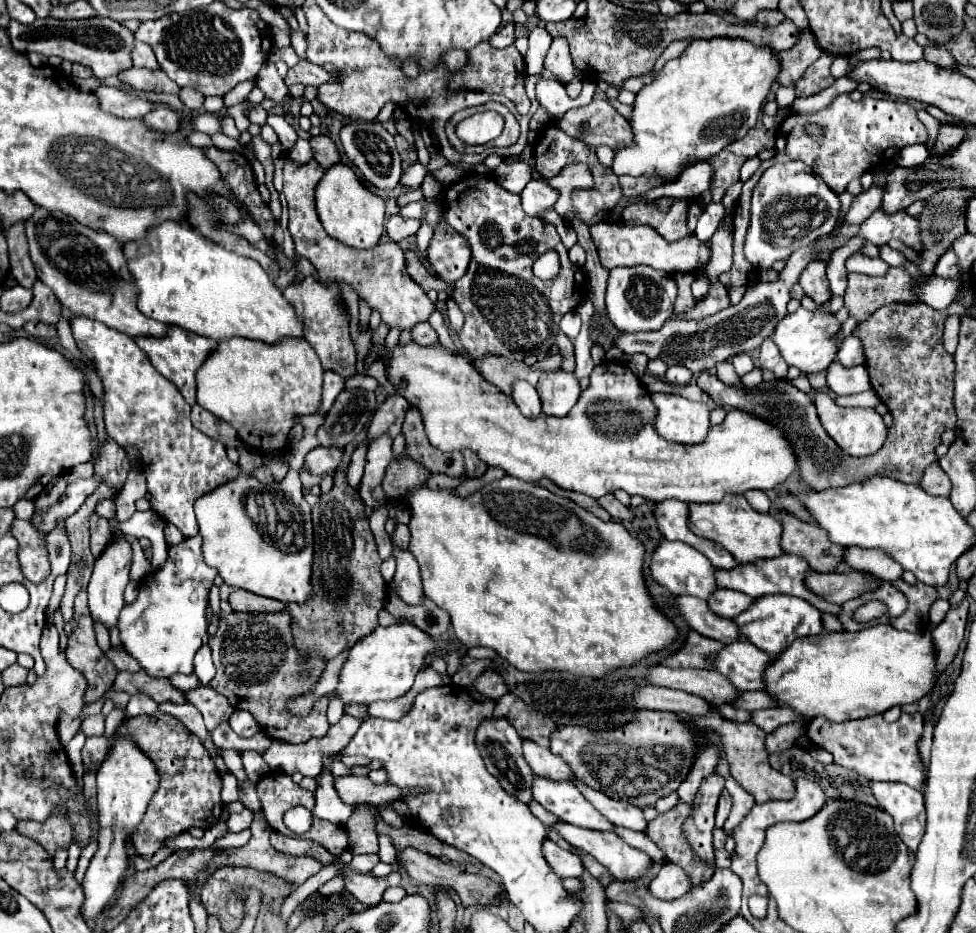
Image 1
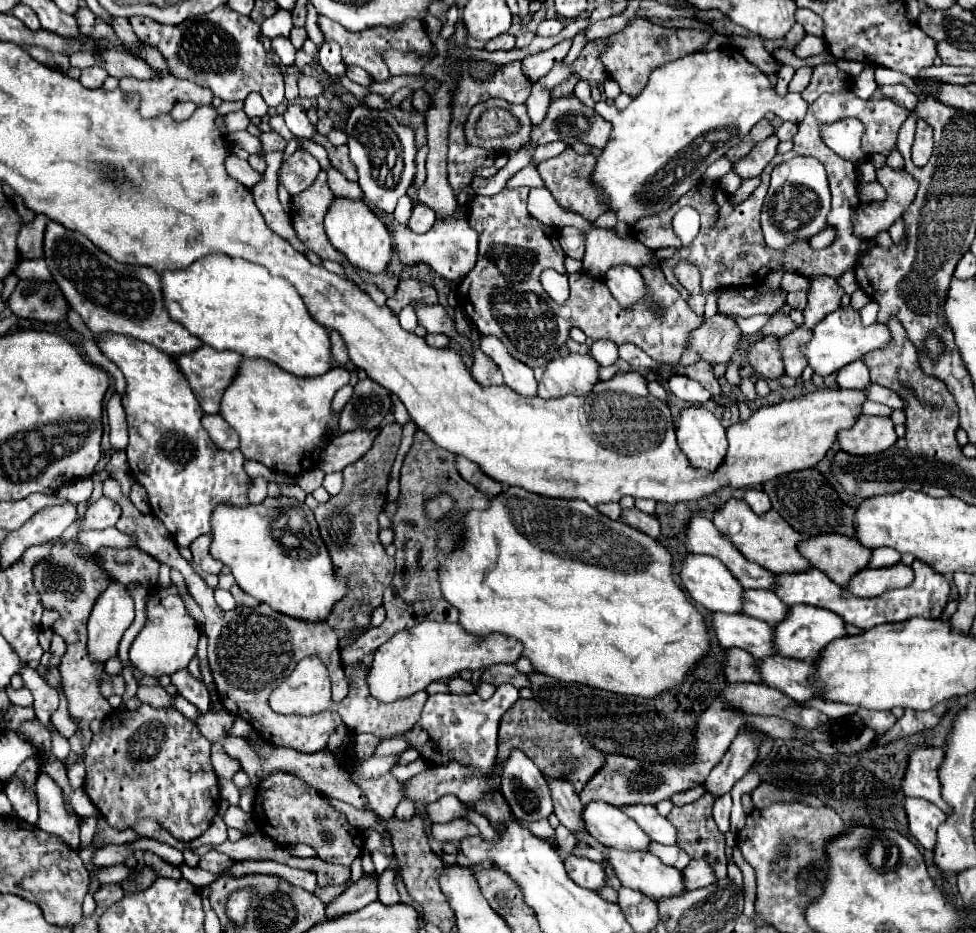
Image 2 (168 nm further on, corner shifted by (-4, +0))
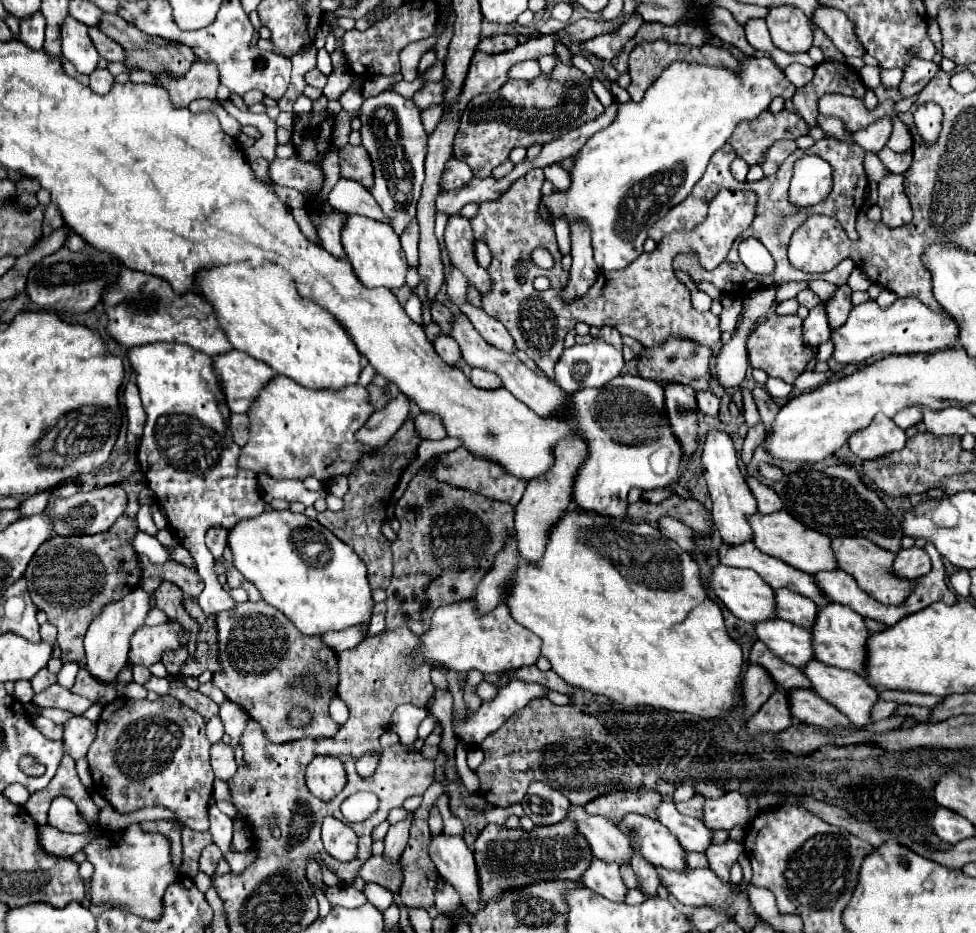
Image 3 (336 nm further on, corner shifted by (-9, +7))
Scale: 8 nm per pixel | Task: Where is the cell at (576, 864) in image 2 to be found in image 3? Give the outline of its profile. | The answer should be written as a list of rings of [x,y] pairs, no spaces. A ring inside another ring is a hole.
[[[592,858],[592,864],[588,866],[588,870],[582,876],[582,882],[594,890],[596,894],[612,900],[612,902],[622,902],[628,888],[624,886],[620,872],[618,872],[618,864],[606,864],[604,860],[596,860]]]

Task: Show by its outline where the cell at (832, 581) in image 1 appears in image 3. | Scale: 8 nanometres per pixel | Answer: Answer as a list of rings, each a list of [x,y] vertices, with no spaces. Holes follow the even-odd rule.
[[[908,548],[900,550],[894,560],[894,576],[900,576],[904,580],[916,580],[930,572],[930,558],[922,548]]]

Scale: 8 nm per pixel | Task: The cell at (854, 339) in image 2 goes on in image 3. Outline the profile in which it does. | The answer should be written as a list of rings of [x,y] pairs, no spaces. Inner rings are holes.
[[[900,298],[886,310],[880,310],[880,306],[874,300],[868,300],[864,304],[858,304],[850,310],[846,324],[832,330],[830,340],[834,342],[832,358],[840,364],[858,364],[868,360],[874,354],[916,354],[916,352],[936,352],[936,350],[948,350],[956,346],[958,340],[958,328],[954,320],[946,312],[934,312],[928,306],[924,306],[916,298]]]

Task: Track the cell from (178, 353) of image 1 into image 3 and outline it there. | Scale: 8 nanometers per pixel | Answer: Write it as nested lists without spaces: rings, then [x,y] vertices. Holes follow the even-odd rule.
[[[230,350],[212,358],[218,388],[226,400],[230,412],[246,414],[258,392],[272,380],[274,372],[268,364],[252,360],[252,356]]]

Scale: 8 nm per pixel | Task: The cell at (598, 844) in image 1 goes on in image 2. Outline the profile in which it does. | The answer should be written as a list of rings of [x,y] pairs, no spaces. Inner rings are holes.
[[[607,847],[607,851],[621,885],[639,889],[653,899],[679,897],[687,891],[683,873],[675,867],[667,867],[649,851],[615,851],[611,847]]]

